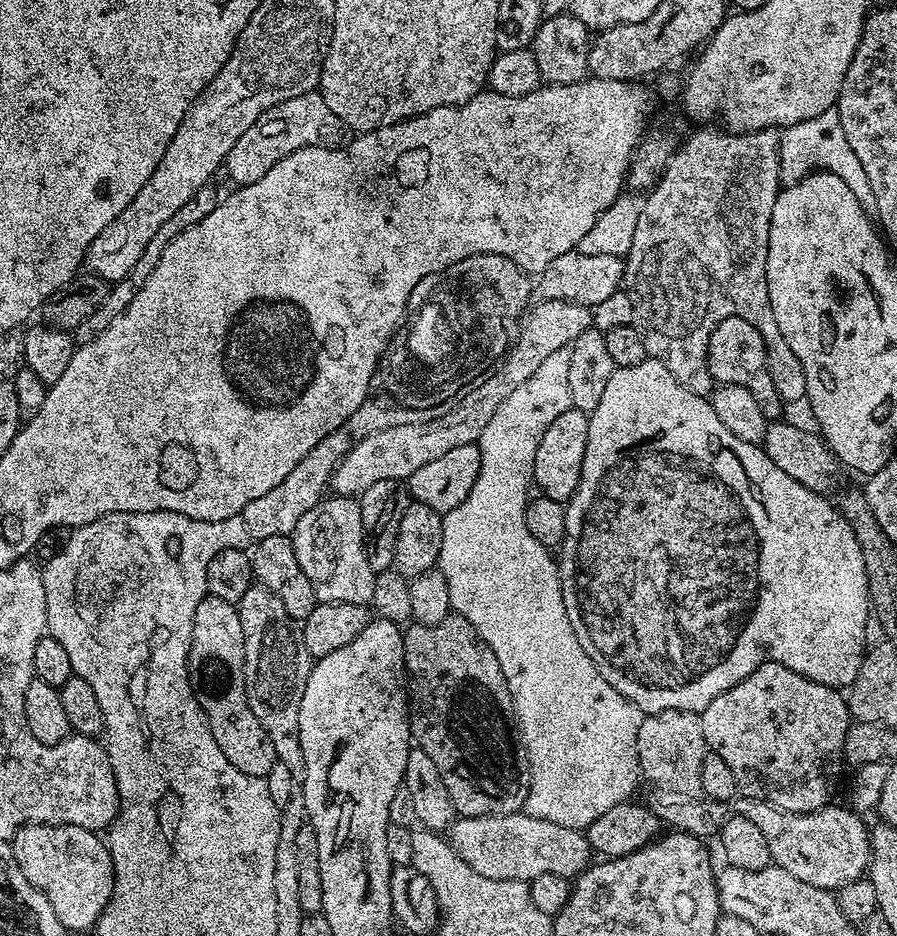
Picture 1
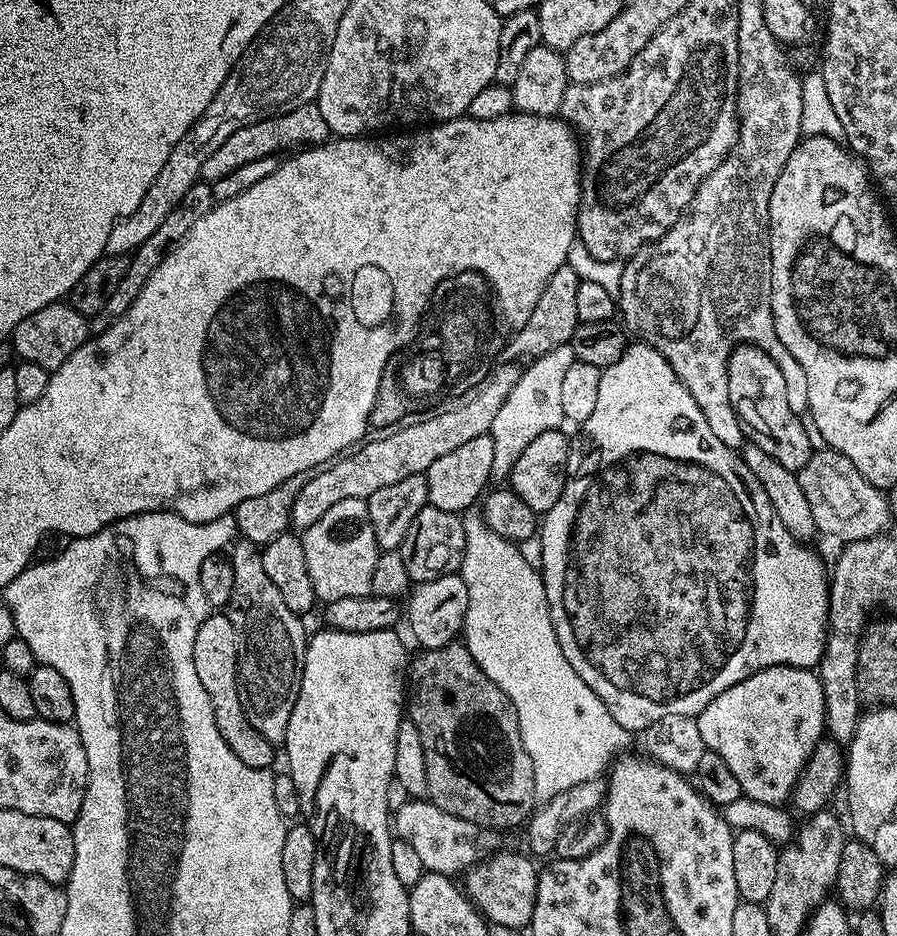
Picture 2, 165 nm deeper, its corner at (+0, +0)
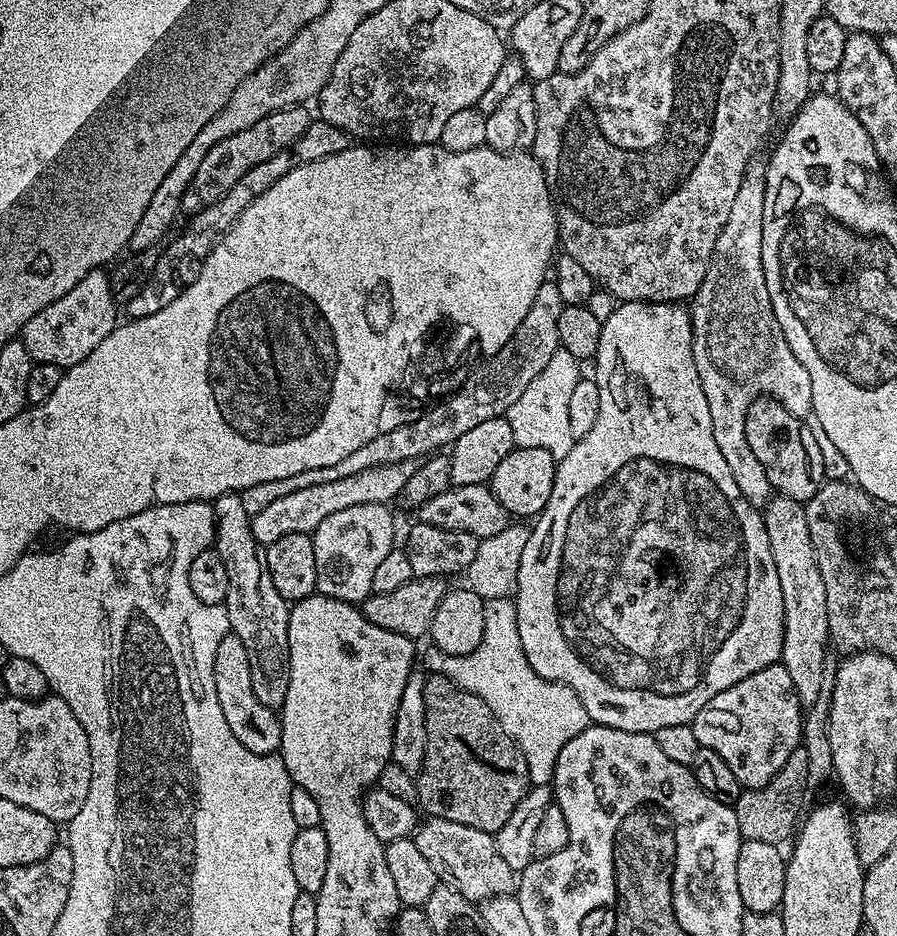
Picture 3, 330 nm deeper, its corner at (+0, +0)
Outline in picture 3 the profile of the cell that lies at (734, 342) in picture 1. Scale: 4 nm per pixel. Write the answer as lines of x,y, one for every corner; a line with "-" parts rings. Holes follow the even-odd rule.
770,396
753,400
744,419
744,437
754,450
754,458
762,462
766,478
779,495
789,496
801,502
814,498
825,479
822,450
814,442
814,434
801,417
792,416
786,406

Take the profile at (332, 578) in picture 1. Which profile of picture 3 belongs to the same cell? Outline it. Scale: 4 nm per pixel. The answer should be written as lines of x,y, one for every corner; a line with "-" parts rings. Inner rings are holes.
355,504
318,522
311,537
314,542
314,566
318,566
316,590
319,595
355,605
372,595
377,567
397,543
392,510
386,504

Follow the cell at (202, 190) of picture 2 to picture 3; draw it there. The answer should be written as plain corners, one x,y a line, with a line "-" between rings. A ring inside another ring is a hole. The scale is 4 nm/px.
316,118
309,123
308,129
292,143
287,152
274,154
270,158
266,158
266,162
258,162
258,166
246,170
246,174
242,174
242,178
238,178
235,186
226,194
222,194
222,198
218,198
218,202
212,202
210,206
206,206
200,212
191,213
189,220
192,221
189,222
188,229
181,236
173,235
163,245
156,263
156,271
145,279
144,285
126,302
127,319
150,318
150,314
158,314
158,310
170,306
170,302
174,302
174,298
178,298
178,294
182,294
182,290
195,280
202,261
208,257
210,250
221,236
230,230
230,226
234,226
234,222
240,217
242,210
246,210
246,206
250,206
250,202
254,198
258,198
266,190
270,190
270,186
274,186
274,182
278,182
278,178
282,178
282,174
290,174
290,170
297,164
314,162
318,158
338,154
348,147
350,147
348,133
338,130
338,126
330,126
330,122

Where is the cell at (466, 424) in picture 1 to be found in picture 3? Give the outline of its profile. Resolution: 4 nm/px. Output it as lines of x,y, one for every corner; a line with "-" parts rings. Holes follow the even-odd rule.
415,459
400,460
397,464
391,464
391,462
375,464
374,467
362,470
350,478
338,478
338,482
322,482
318,486
306,486
303,490
294,490
282,498
274,498
274,502
270,502
270,506
266,506
266,510
258,510
258,514
252,517
254,538
258,538
260,544
267,546
278,542
278,538
286,538
286,534
311,534
315,532
318,522
322,522
322,518
330,518
330,514
338,514
338,510
346,510
346,506
354,506
355,504
391,505
392,499
395,496
397,499
403,493
406,481
410,479
410,474
414,474
416,466
417,461

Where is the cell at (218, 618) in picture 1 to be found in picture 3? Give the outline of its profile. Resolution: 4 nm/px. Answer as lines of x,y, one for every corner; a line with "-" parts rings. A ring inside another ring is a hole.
229,634
222,638
222,642
218,642
218,654
214,654
214,690
216,701
222,706
222,715
226,717
234,738
238,738
246,750
263,756
279,753
282,726
277,709
267,708
254,694
250,657
246,654
246,646
242,646
237,636

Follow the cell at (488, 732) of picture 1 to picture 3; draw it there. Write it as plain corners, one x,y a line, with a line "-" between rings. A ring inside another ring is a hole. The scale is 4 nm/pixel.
439,674
429,675
424,682
424,697
426,698
426,758
416,776
416,799
419,807
421,809
424,807
428,816
446,818
450,822
462,822
462,826
474,826
474,830
495,834
502,826
506,826
506,818
510,818
510,814
514,814
514,806
518,806
518,802
522,802
522,798
528,793
530,787
528,767
522,750
514,742
514,738
510,734
506,734
502,722
498,722
498,718
492,713
490,706
486,706
486,702
482,702
482,698
470,694
464,688
459,688
453,680
448,680

